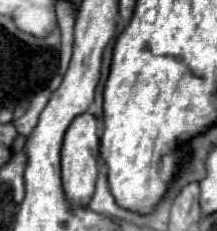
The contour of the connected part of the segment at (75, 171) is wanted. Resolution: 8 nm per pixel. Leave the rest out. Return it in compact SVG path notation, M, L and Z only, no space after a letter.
M89 112L79 114L67 128L63 148L61 148L61 176L67 200L73 206L85 206L95 190L97 180L97 158L99 158L99 138L97 138L97 118Z

